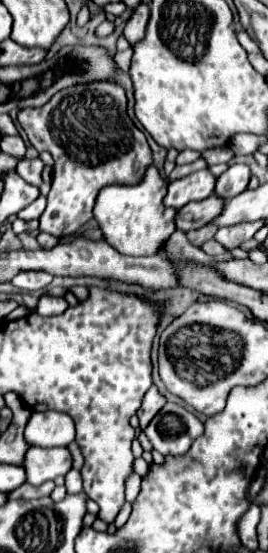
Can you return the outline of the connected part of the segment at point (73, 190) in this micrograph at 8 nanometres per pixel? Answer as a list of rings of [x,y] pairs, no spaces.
[[[94,81],[58,91],[40,109],[22,109],[18,121],[36,151],[48,151],[54,159],[54,181],[46,211],[40,215],[40,231],[64,237],[78,231],[90,217],[98,191],[112,183],[136,183],[152,163],[152,151],[144,133],[126,113],[126,95],[118,83]]]

